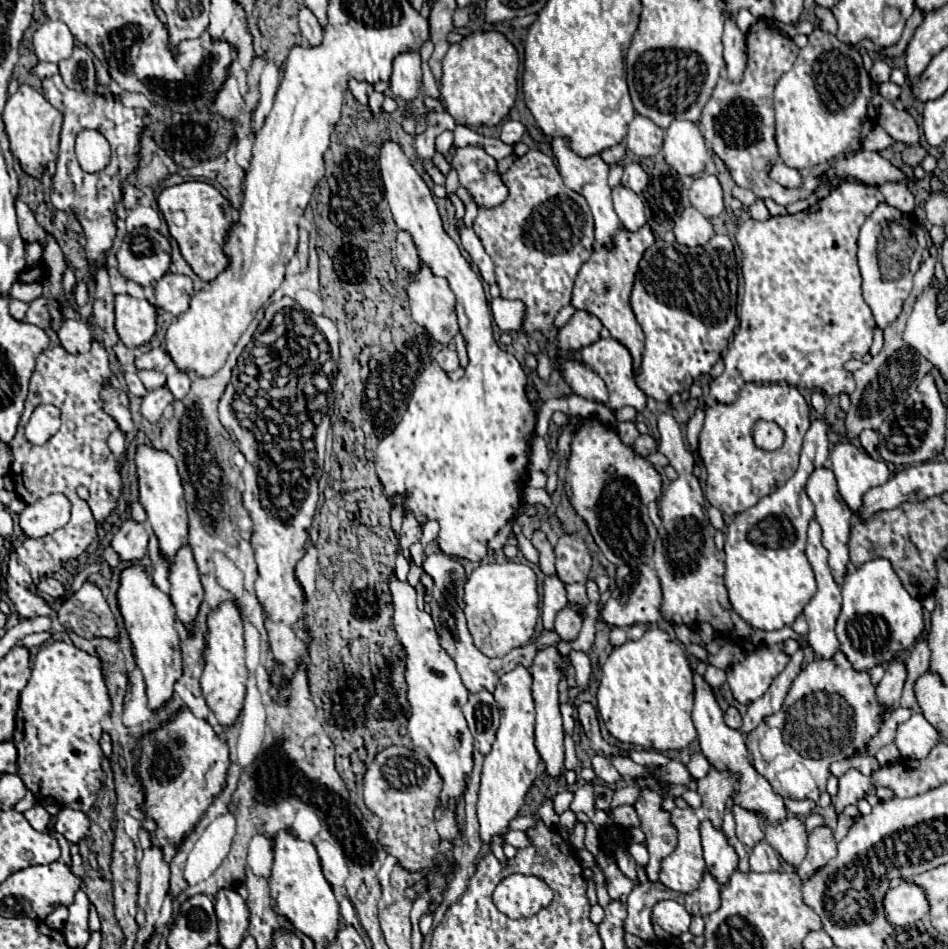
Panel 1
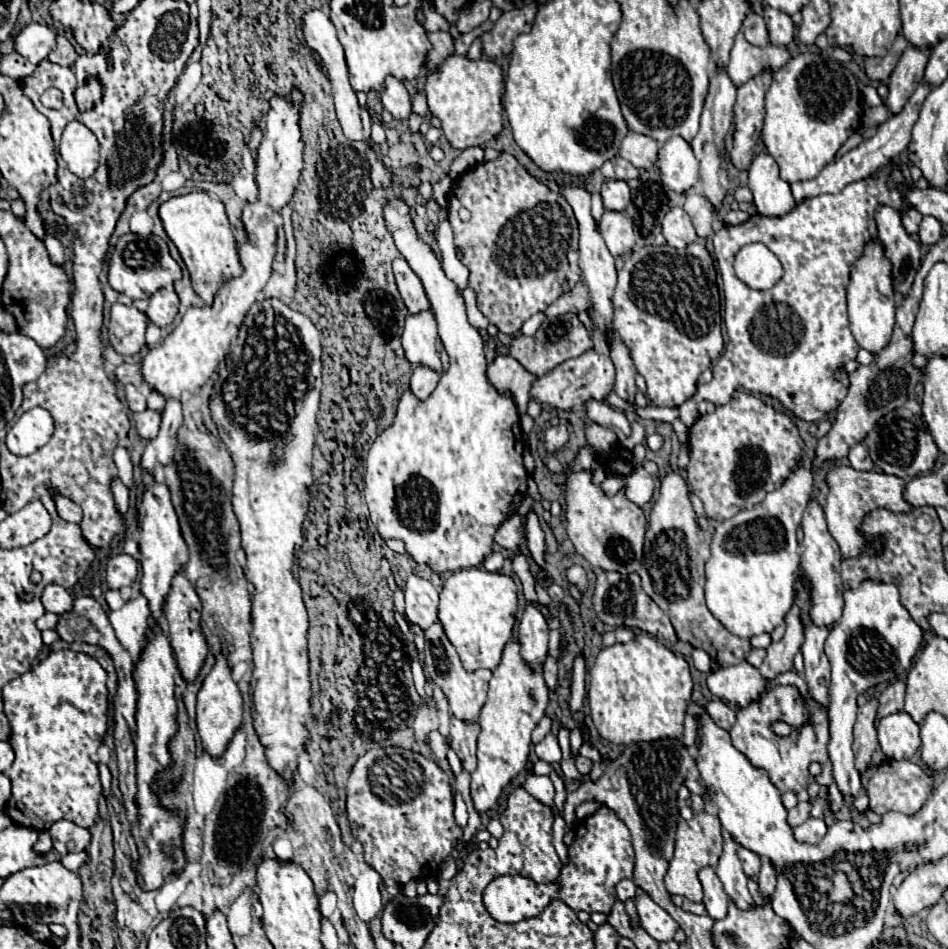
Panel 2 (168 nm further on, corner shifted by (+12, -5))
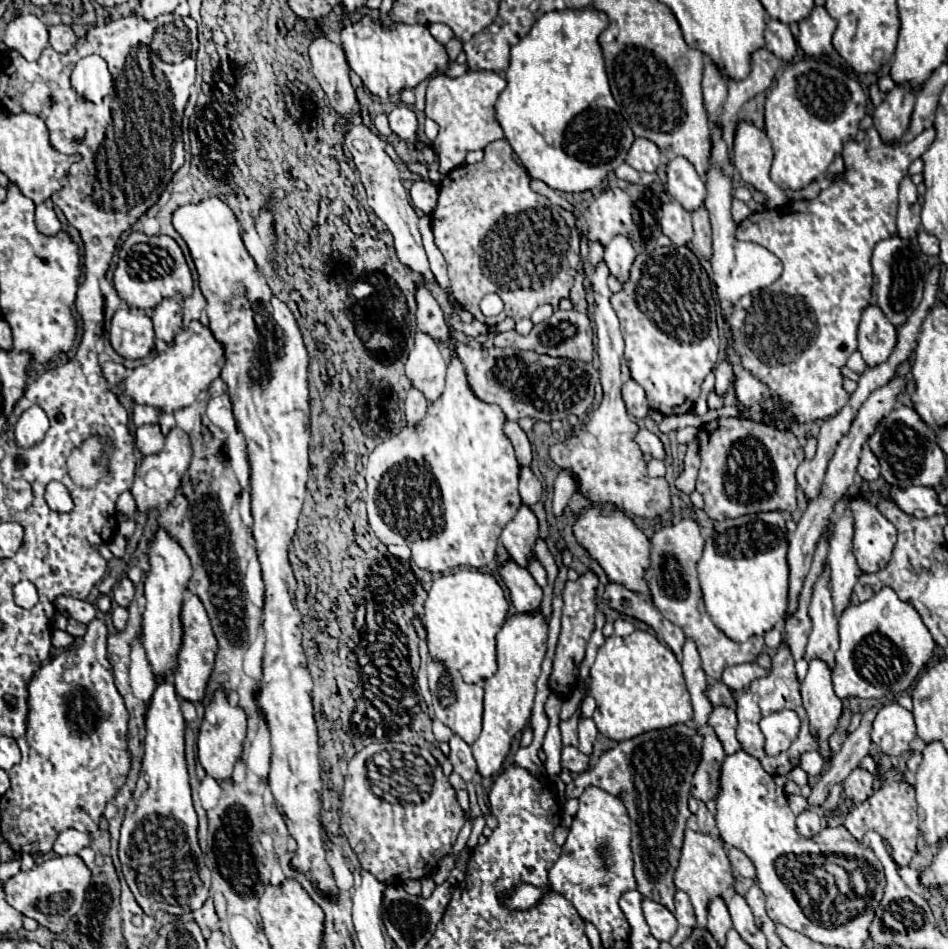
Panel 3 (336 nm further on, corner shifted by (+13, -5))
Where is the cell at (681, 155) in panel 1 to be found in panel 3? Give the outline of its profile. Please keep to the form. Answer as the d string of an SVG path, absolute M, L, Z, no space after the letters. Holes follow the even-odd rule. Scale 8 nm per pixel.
M676 156L666 164L666 188L674 200L678 200L688 212L702 206L706 198L706 186L694 166L684 158Z

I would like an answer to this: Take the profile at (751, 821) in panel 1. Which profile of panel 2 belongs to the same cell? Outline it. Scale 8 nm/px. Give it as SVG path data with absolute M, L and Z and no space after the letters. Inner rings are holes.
M725 838L723 844L723 854L717 866L717 876L723 882L723 890L731 898L731 902L739 910L749 910L755 906L749 890L747 890L747 876L741 870L741 862L737 858L737 848L739 844L733 838Z

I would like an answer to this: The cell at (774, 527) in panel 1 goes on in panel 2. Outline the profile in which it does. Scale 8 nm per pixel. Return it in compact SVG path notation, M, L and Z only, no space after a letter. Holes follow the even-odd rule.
M801 464L789 474L779 490L751 510L741 510L717 524L711 540L711 558L705 564L705 600L709 612L735 636L751 638L773 632L783 624L793 604L795 570L799 568L795 528L801 524L807 498L811 498L813 476Z

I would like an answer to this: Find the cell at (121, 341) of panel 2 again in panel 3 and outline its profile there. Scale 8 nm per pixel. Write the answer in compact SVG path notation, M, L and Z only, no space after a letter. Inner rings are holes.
M118 308L112 316L110 344L126 360L146 358L154 348L152 320L144 310Z

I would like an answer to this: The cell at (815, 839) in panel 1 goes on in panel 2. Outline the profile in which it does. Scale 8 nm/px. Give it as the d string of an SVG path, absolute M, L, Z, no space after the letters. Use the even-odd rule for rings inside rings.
M809 818L807 822L803 822L801 826L795 828L795 838L799 842L809 842L809 844L817 844L827 832L827 826L823 822L823 818Z

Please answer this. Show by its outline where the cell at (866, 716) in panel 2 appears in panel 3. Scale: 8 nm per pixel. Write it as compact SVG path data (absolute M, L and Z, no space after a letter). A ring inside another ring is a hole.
M856 766L842 784L844 784L844 794L846 794L852 802L864 802L864 800L872 794L874 776L872 776L866 768Z

